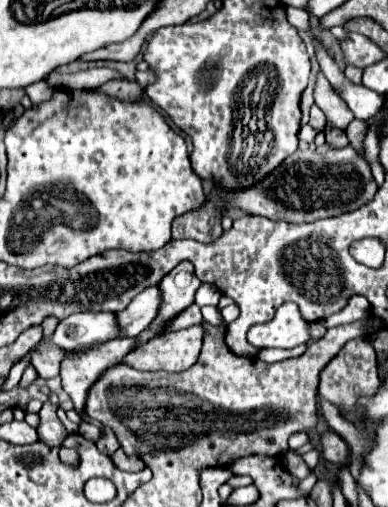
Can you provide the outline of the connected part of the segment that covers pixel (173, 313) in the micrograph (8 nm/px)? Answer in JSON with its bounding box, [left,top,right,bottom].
[152,260,200,334]

